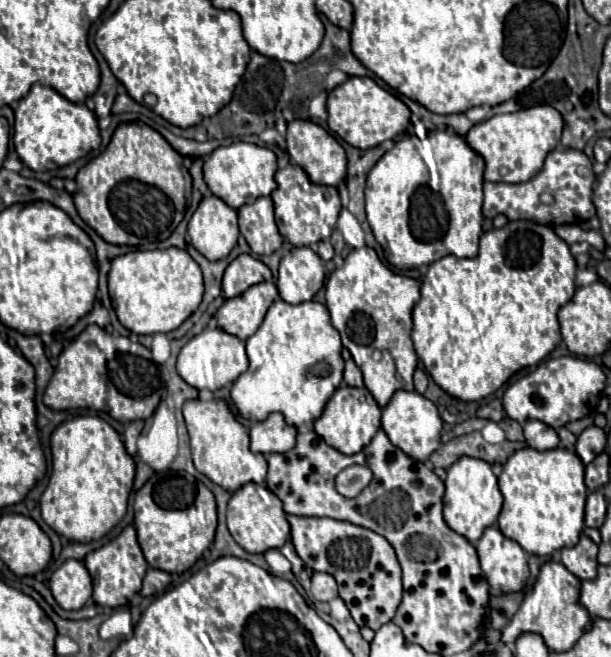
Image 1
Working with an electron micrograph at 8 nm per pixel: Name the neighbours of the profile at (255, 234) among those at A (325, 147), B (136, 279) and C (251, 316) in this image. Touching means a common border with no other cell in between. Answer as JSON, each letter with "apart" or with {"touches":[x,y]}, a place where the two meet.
{"A":"apart","B":"apart","C":"apart"}

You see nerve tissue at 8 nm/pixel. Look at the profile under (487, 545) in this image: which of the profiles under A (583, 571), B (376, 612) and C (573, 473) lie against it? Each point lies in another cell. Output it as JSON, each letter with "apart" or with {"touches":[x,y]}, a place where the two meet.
{"A":"apart","B":"apart","C":{"touches":[512,540]}}

